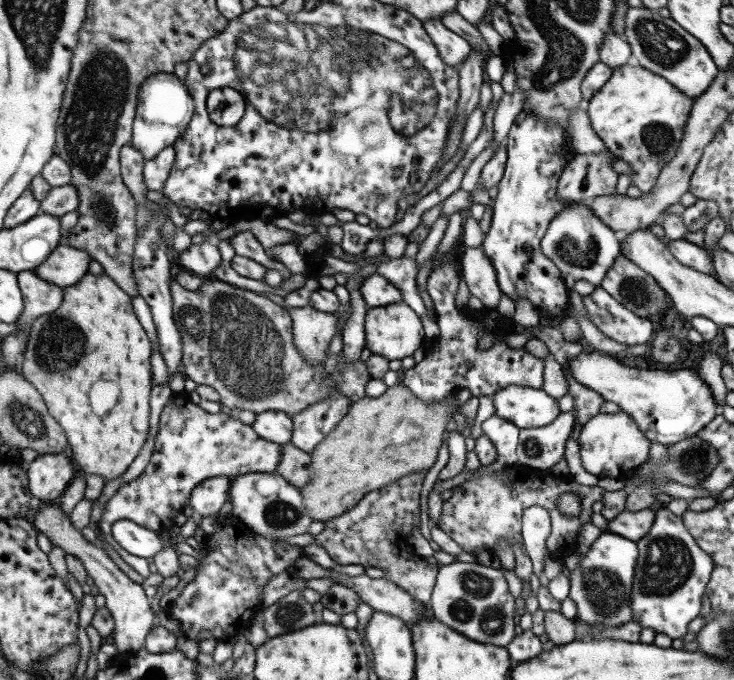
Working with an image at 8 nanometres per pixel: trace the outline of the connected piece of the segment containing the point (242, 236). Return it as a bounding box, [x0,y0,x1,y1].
[230,230,292,282]

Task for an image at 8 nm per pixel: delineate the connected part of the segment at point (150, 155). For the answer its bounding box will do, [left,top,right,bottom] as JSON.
[129,72,194,161]

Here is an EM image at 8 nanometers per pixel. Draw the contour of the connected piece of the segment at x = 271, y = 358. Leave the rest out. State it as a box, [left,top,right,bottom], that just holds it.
[170,277,371,416]

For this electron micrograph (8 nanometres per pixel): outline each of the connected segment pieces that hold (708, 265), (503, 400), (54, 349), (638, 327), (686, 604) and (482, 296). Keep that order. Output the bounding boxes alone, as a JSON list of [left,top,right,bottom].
[[650,222,715,276],[492,386,558,429],[20,274,153,482],[581,286,652,346],[628,508,714,640],[458,245,503,310]]

